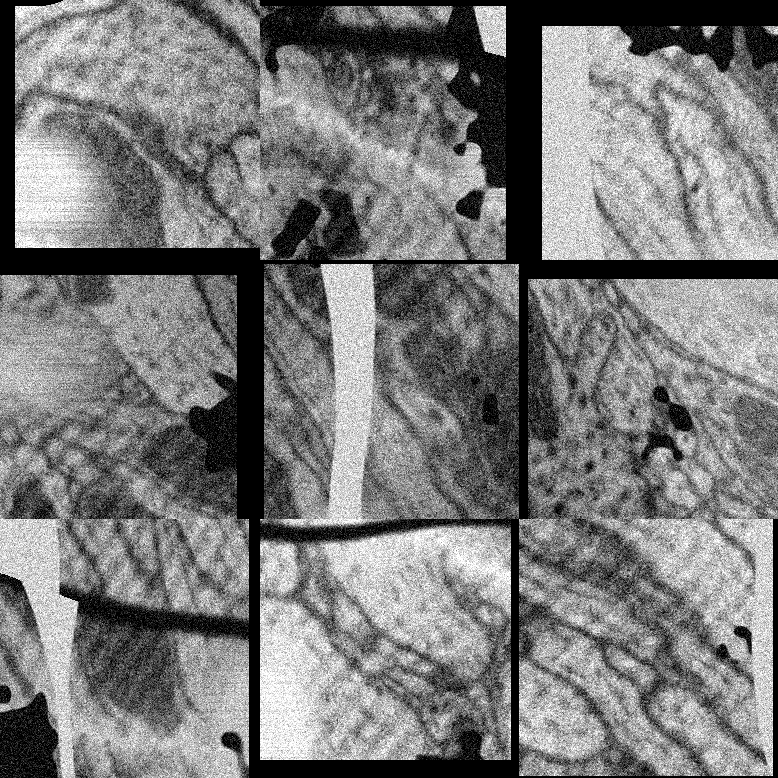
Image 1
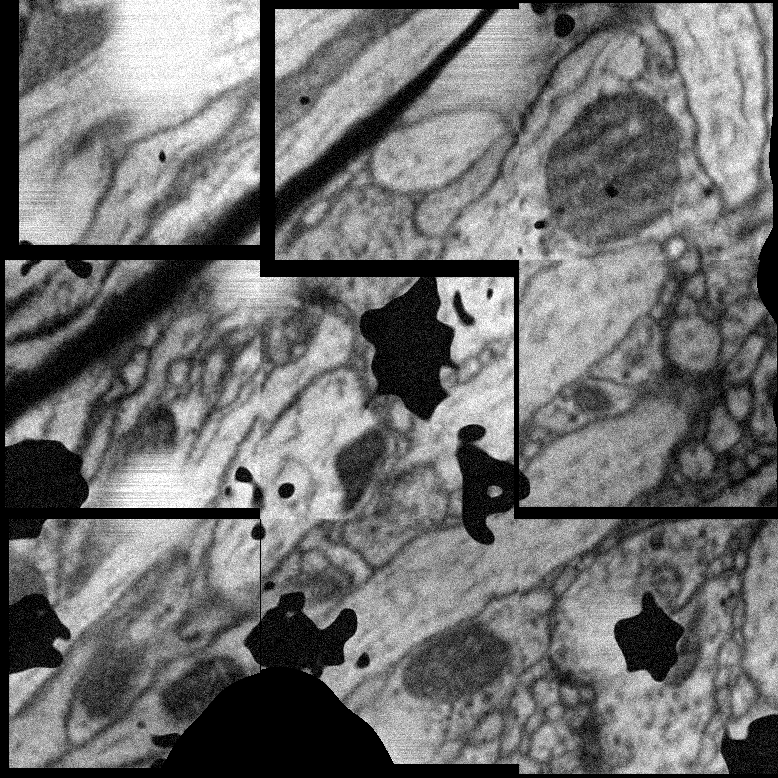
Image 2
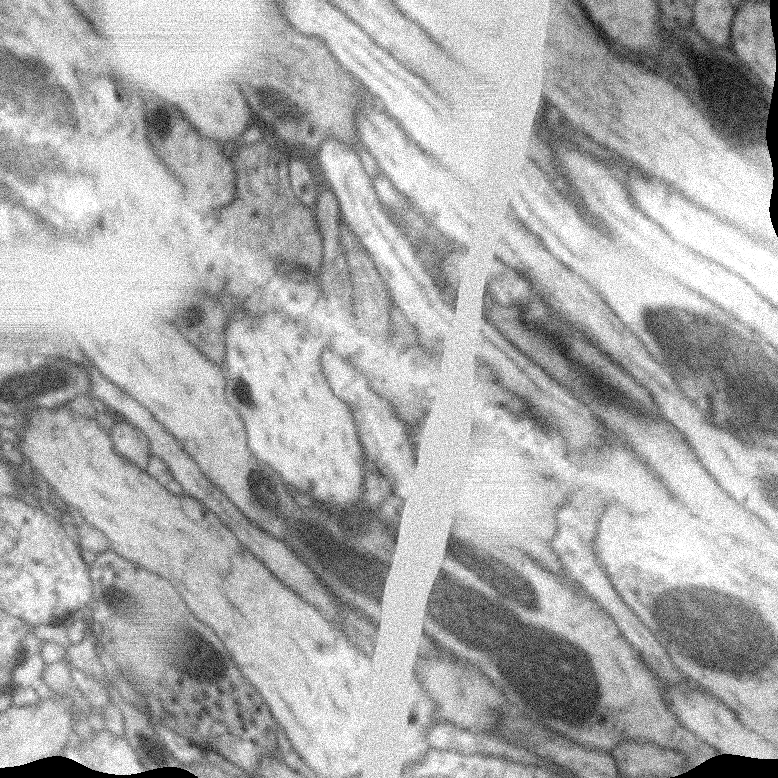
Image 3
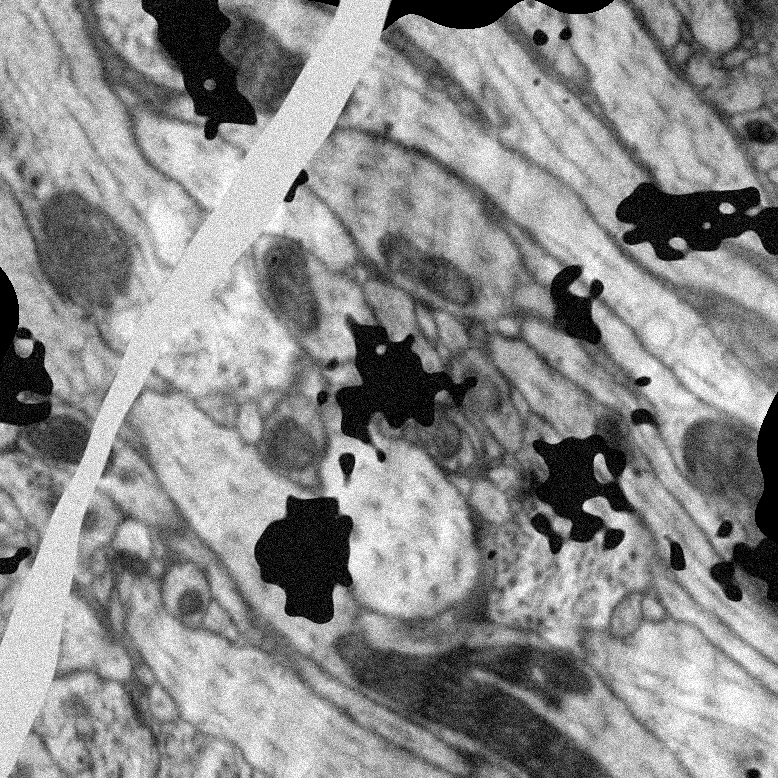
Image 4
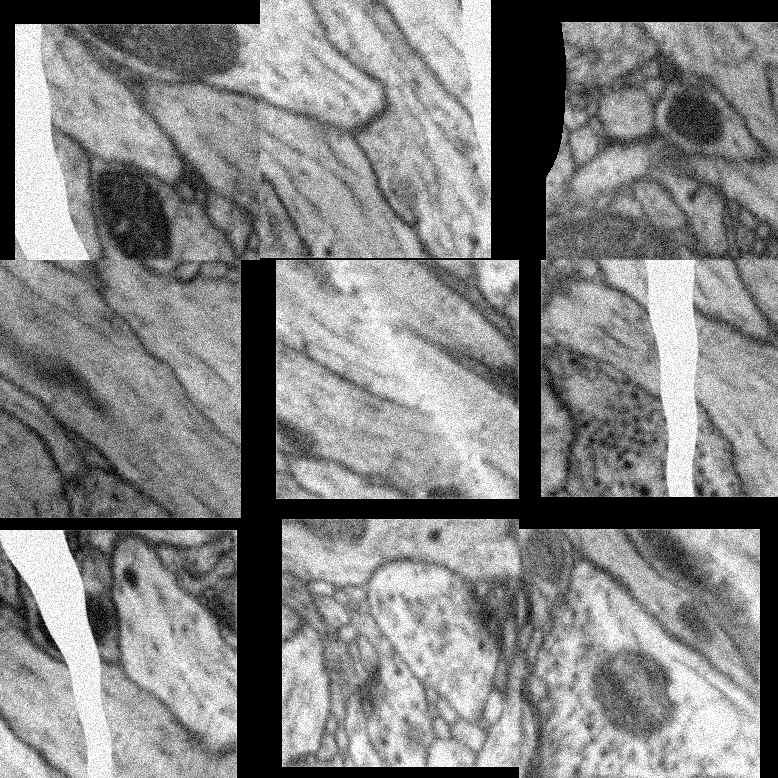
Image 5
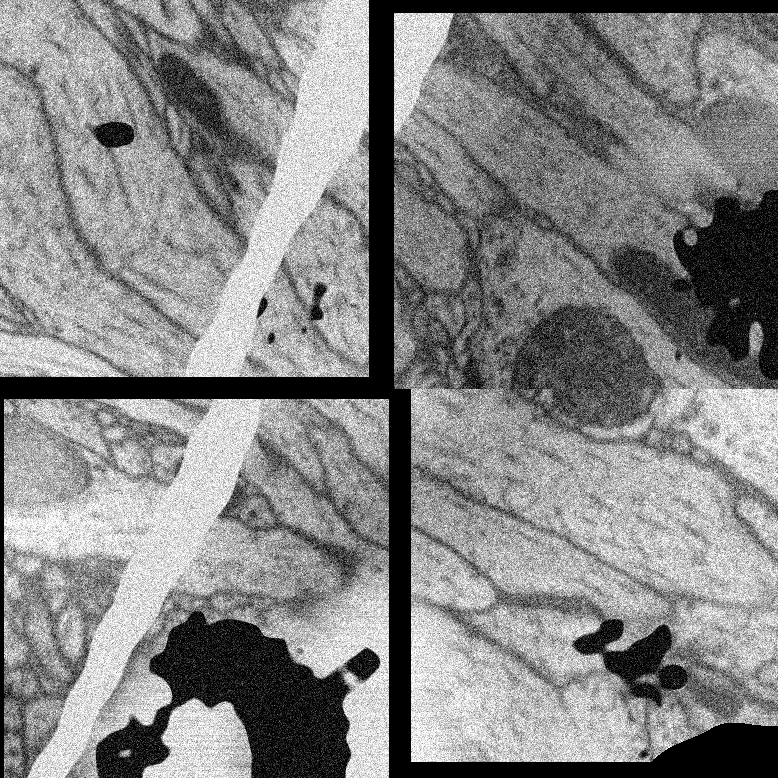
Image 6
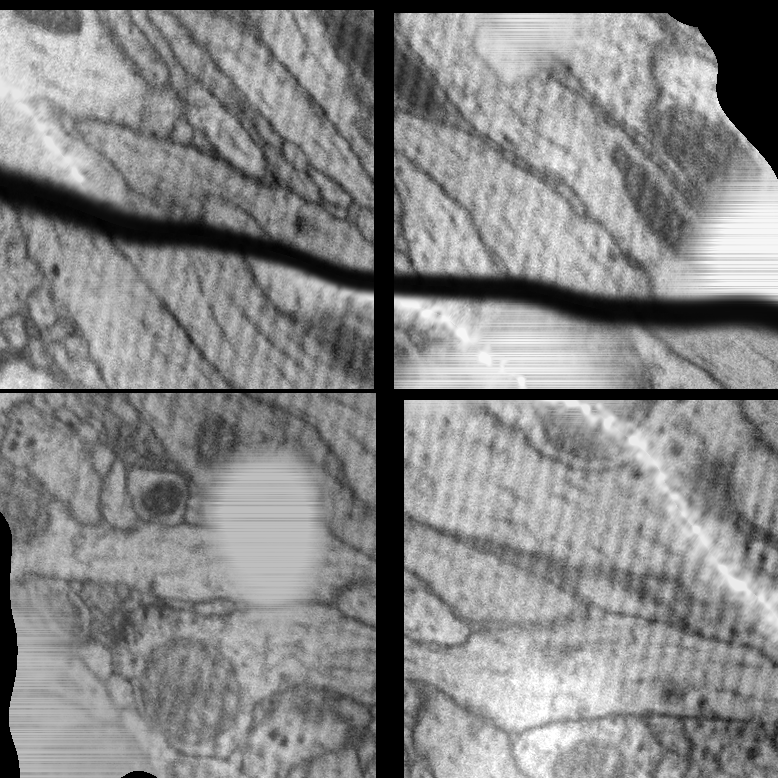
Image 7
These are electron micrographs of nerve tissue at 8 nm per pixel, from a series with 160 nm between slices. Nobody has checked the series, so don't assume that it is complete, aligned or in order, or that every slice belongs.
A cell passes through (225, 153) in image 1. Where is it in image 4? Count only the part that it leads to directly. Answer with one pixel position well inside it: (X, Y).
(330, 315)

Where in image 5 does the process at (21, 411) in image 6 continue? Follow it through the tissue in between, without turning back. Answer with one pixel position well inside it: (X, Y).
(661, 210)

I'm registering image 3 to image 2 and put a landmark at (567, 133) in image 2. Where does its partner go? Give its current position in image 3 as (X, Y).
(70, 84)

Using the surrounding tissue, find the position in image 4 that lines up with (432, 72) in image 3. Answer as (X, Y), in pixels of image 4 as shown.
(552, 226)

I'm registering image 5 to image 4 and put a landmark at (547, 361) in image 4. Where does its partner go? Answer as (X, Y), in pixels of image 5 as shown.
(627, 536)

